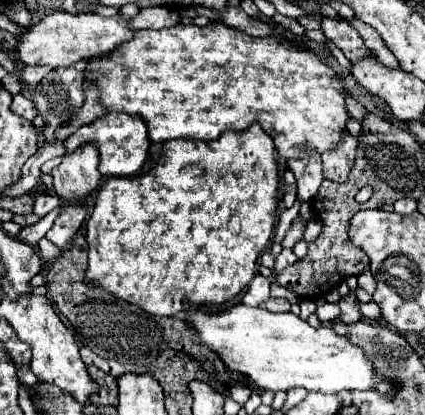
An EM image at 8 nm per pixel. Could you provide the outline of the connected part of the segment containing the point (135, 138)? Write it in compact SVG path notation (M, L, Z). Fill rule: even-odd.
M105 114L97 120L93 120L91 124L81 126L77 132L73 132L65 142L65 152L71 154L75 152L79 146L85 144L95 144L99 150L99 172L103 176L133 176L137 174L145 160L147 160L147 148L149 148L149 138L147 138L147 130L145 124L141 122L141 118L133 118L129 114Z

